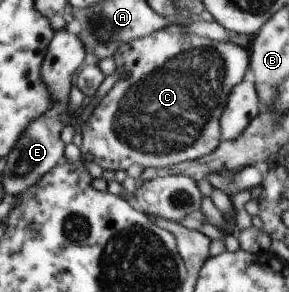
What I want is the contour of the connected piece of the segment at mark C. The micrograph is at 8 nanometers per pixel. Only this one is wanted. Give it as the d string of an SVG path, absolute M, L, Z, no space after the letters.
M163 30L118 46L113 58L116 62L115 73L122 78L100 100L91 116L84 120L81 126L83 143L79 148L81 158L112 172L126 171L132 164L144 169L169 169L181 162L212 154L221 144L218 122L224 113L224 106L229 102L234 86L241 84L248 62L252 61L252 55L242 48L242 42L236 46L230 44L230 40L224 42L199 35L168 34Z

